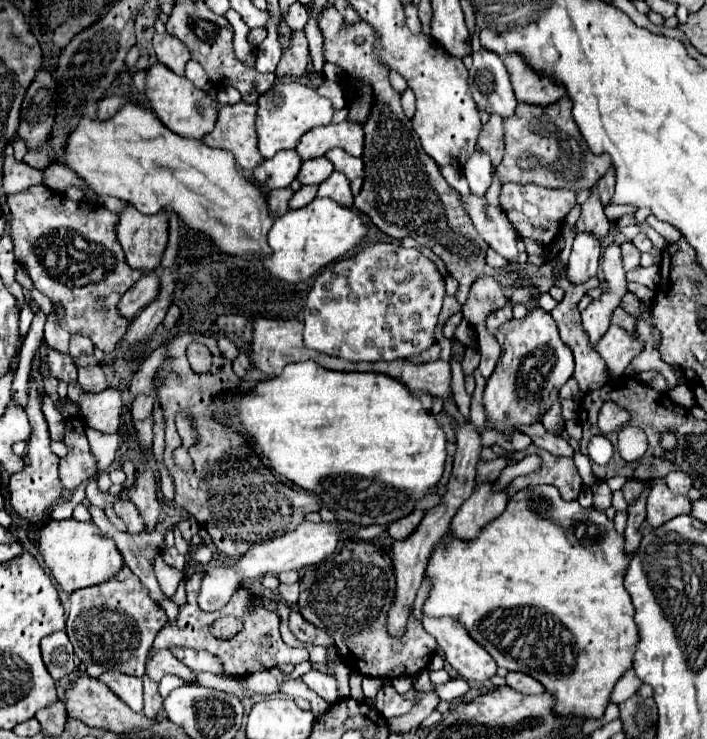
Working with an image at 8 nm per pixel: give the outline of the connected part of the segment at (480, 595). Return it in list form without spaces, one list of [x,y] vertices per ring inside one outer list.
[[[545,484],[529,486],[529,488],[523,488],[521,492],[517,492],[507,502],[505,512],[499,518],[495,518],[491,524],[487,524],[487,528],[473,542],[461,542],[461,540],[455,540],[455,536],[451,536],[445,546],[443,544],[435,546],[435,552],[429,558],[429,566],[427,566],[427,576],[431,578],[433,588],[429,592],[429,598],[423,604],[423,614],[435,616],[435,618],[441,618],[441,616],[459,618],[463,622],[463,626],[471,632],[471,636],[495,658],[495,662],[501,668],[507,668],[511,672],[523,672],[523,674],[529,674],[531,678],[539,680],[545,686],[545,690],[555,696],[555,704],[553,704],[555,714],[601,718],[605,712],[605,706],[609,704],[609,696],[611,696],[615,682],[633,666],[633,654],[635,654],[635,646],[639,642],[637,624],[633,620],[635,610],[631,604],[631,596],[627,594],[627,590],[623,586],[623,578],[629,568],[629,560],[631,560],[631,554],[625,554],[623,536],[617,534],[613,520],[609,520],[605,516],[605,512],[581,508],[579,502],[563,500],[555,486],[545,486]]]

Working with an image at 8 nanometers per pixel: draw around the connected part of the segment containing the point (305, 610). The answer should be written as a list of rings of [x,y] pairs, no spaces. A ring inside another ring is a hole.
[[[345,538],[343,548],[333,554],[333,558],[307,568],[305,576],[301,578],[301,596],[297,602],[299,612],[305,620],[309,620],[313,626],[325,630],[335,640],[335,650],[339,658],[351,668],[361,672],[363,676],[371,678],[399,678],[399,676],[417,676],[427,668],[435,654],[435,638],[427,634],[419,620],[413,618],[413,614],[407,620],[407,630],[401,638],[393,638],[387,632],[387,612],[395,600],[395,570],[393,560],[387,552],[377,548],[373,542]]]

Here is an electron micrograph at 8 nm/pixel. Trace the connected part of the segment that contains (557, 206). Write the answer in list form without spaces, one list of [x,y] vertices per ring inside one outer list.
[[[507,182],[501,188],[499,204],[505,210],[509,222],[519,238],[531,238],[539,246],[545,248],[557,238],[557,234],[561,232],[561,222],[565,220],[565,214],[577,204],[577,200],[575,200],[575,194],[565,188],[553,190],[553,188],[545,188],[545,186],[537,186],[537,184],[523,186],[523,184]]]

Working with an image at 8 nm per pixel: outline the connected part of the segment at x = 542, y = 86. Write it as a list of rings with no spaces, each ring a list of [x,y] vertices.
[[[507,54],[503,56],[503,62],[507,64],[507,70],[511,72],[513,90],[519,102],[547,106],[559,100],[561,96],[565,96],[565,90],[559,84],[555,84],[555,80],[551,80],[549,76],[541,76],[537,70],[533,70],[523,60],[523,56]]]

